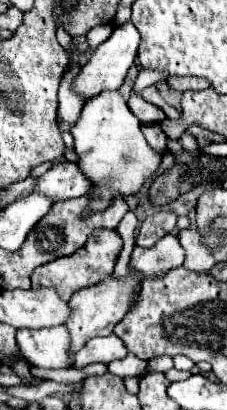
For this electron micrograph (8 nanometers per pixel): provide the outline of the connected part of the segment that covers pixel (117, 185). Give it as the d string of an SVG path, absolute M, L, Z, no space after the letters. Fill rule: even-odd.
M106 90L90 98L82 108L76 126L72 128L72 136L76 154L80 158L78 166L94 182L94 202L88 214L105 210L110 205L112 194L126 196L138 192L138 188L160 164L160 156L148 146L144 134L140 132L140 120L130 112L118 90Z

